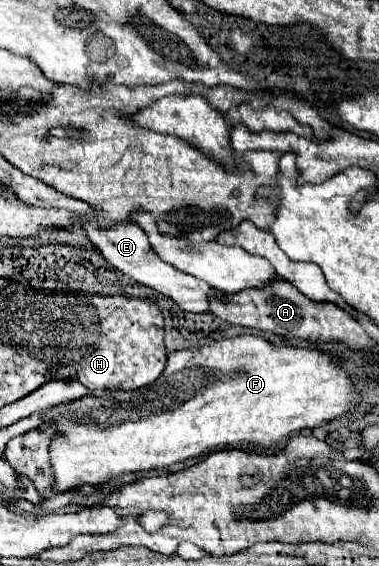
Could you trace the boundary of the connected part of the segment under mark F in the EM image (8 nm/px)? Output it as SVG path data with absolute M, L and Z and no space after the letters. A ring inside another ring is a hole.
M236 336L236 338L226 338L226 340L218 340L218 342L210 342L206 346L200 348L190 348L190 350L178 350L178 352L170 352L168 360L166 360L166 368L162 372L162 376L146 386L146 388L138 388L138 390L118 390L112 392L108 396L84 396L78 398L74 402L66 402L66 404L58 404L54 408L48 408L44 412L40 412L40 426L38 430L54 430L56 438L52 438L50 442L50 466L52 466L52 478L54 478L54 492L68 492L68 490L76 490L82 488L86 484L100 484L112 476L118 474L128 474L128 472L146 472L146 470L154 470L154 468L164 468L176 462L184 462L186 458L194 458L194 456L204 456L220 446L232 446L232 444L254 444L254 446L274 446L278 440L288 438L294 432L300 432L304 428L316 428L322 426L324 422L330 422L334 418L340 418L342 414L348 414L356 408L360 400L360 394L354 390L354 384L350 380L350 376L326 354L312 350L312 348L298 348L298 346L274 346L268 340L264 340L262 336Z

